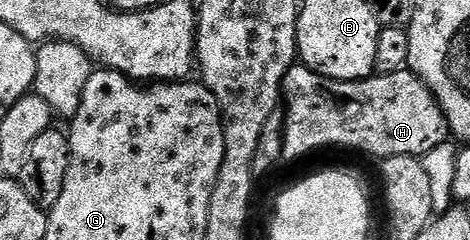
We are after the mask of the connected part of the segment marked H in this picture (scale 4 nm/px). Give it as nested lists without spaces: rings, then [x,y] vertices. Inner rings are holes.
[[[294,64],[286,72],[282,87],[282,109],[284,112],[284,158],[300,158],[311,150],[323,146],[353,146],[364,154],[373,154],[376,160],[394,156],[420,158],[438,144],[449,141],[448,121],[430,92],[428,85],[411,70],[405,68],[383,76],[364,78],[360,82],[339,82],[322,76],[303,64]]]

